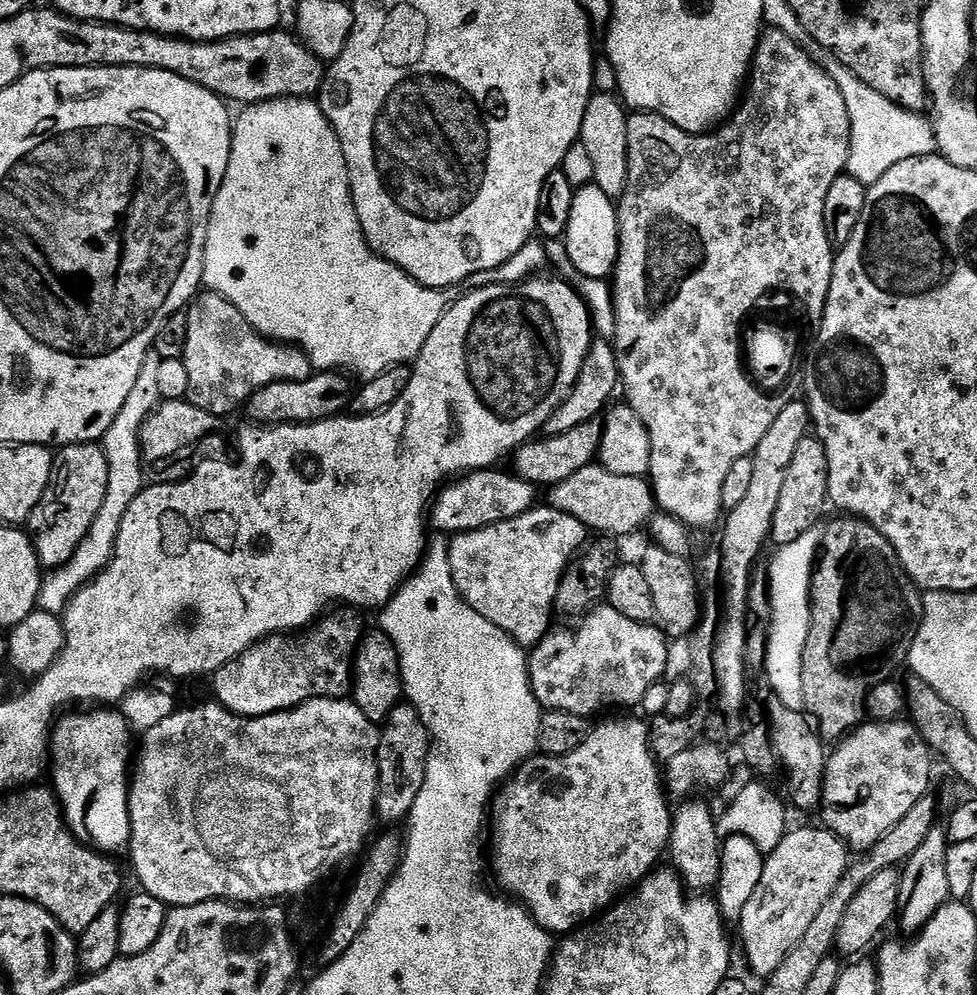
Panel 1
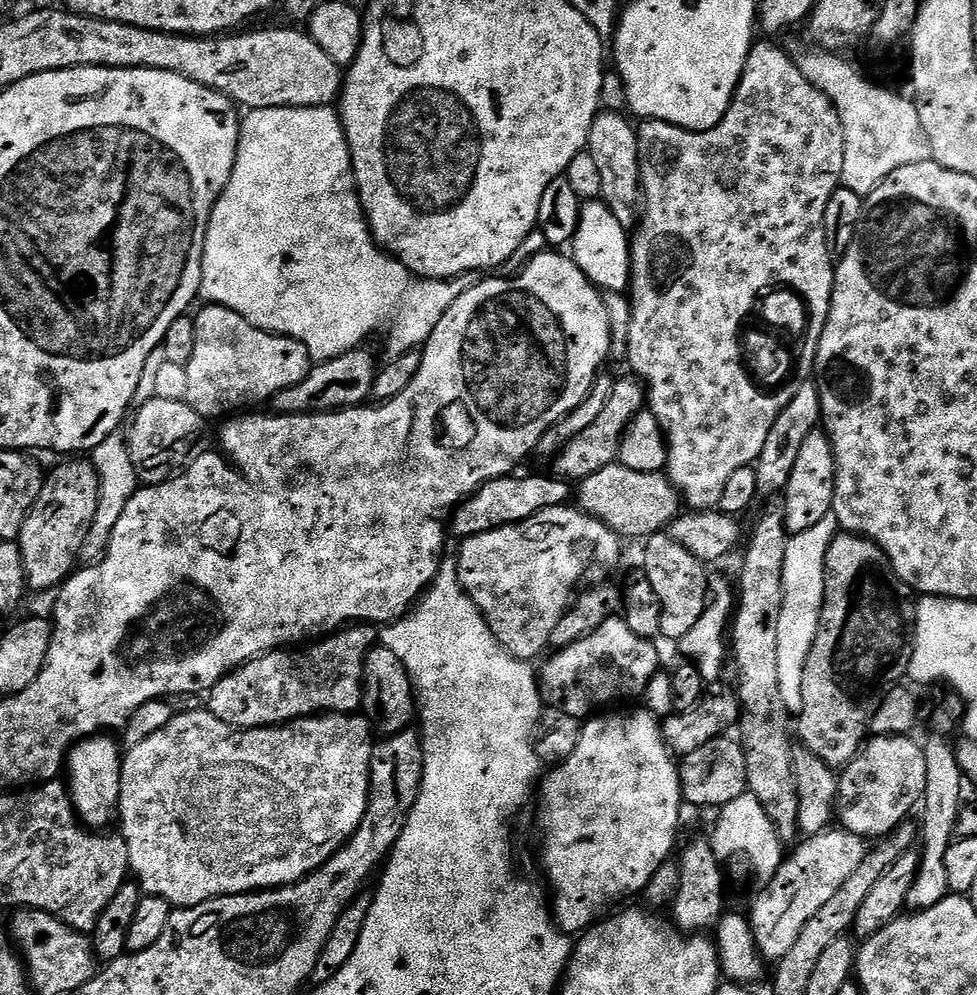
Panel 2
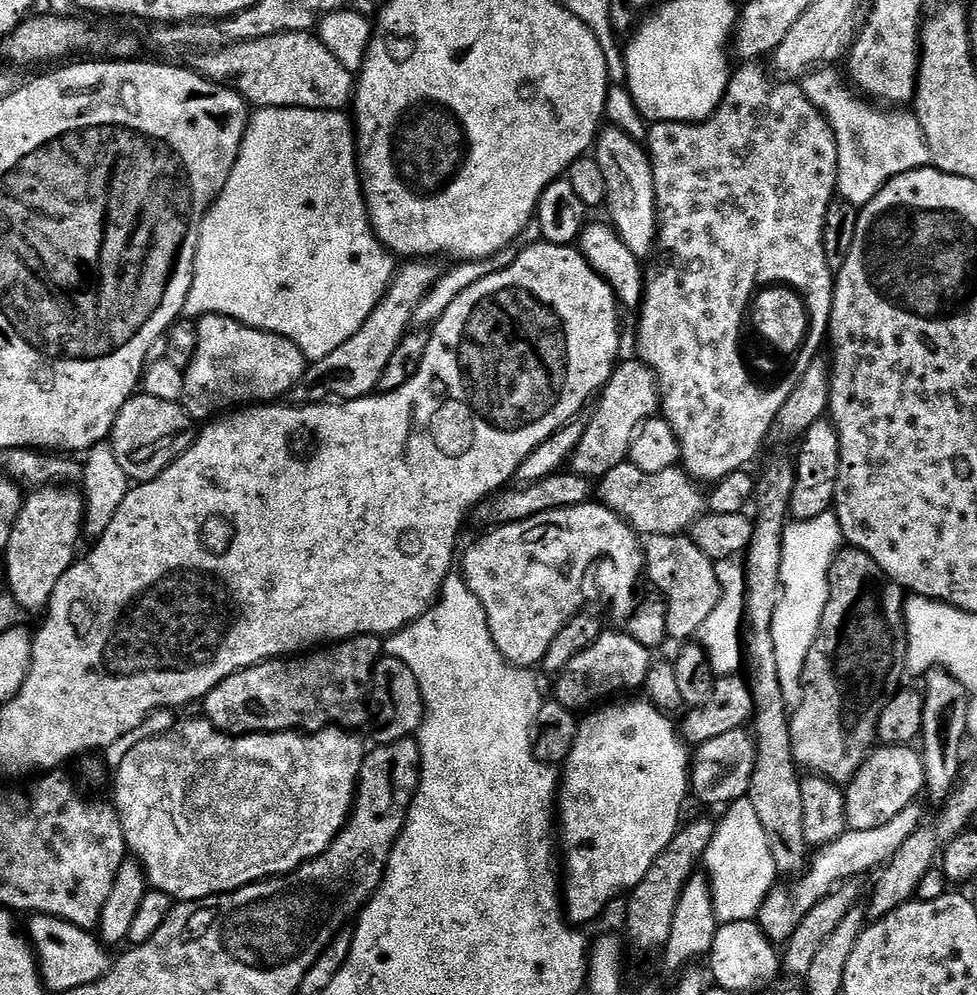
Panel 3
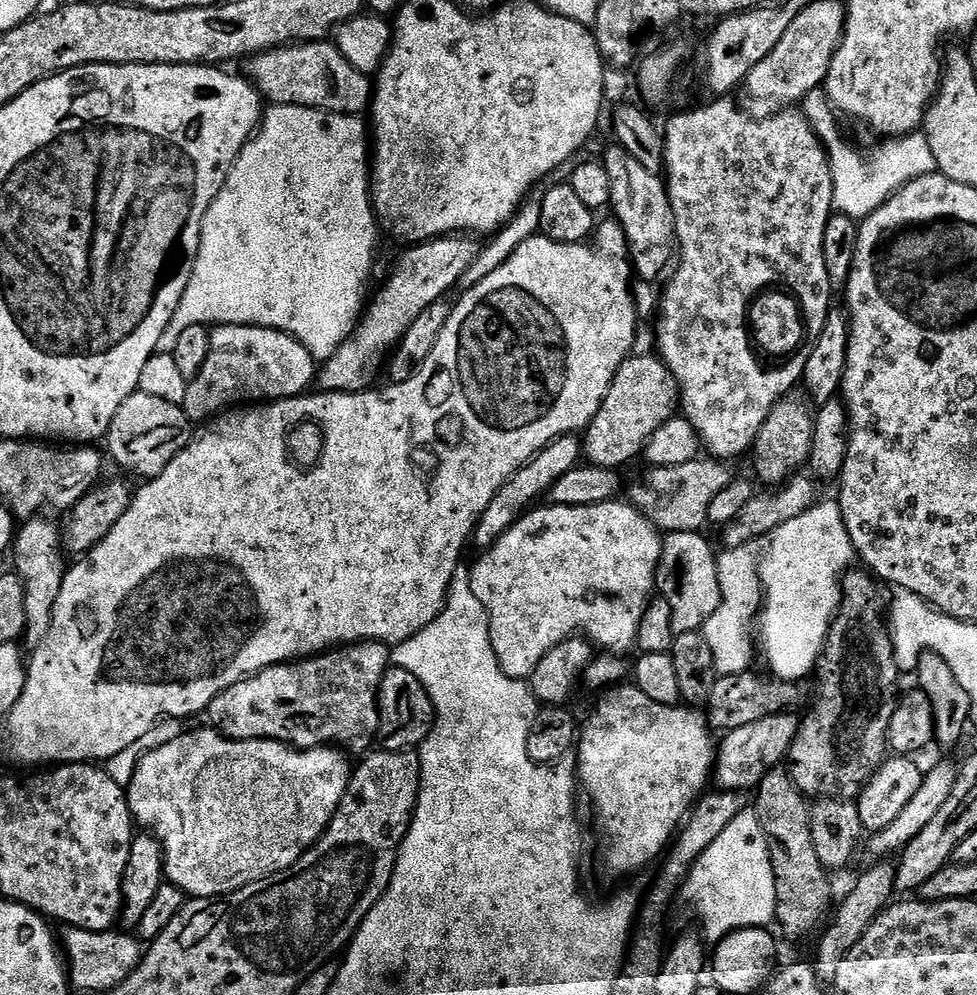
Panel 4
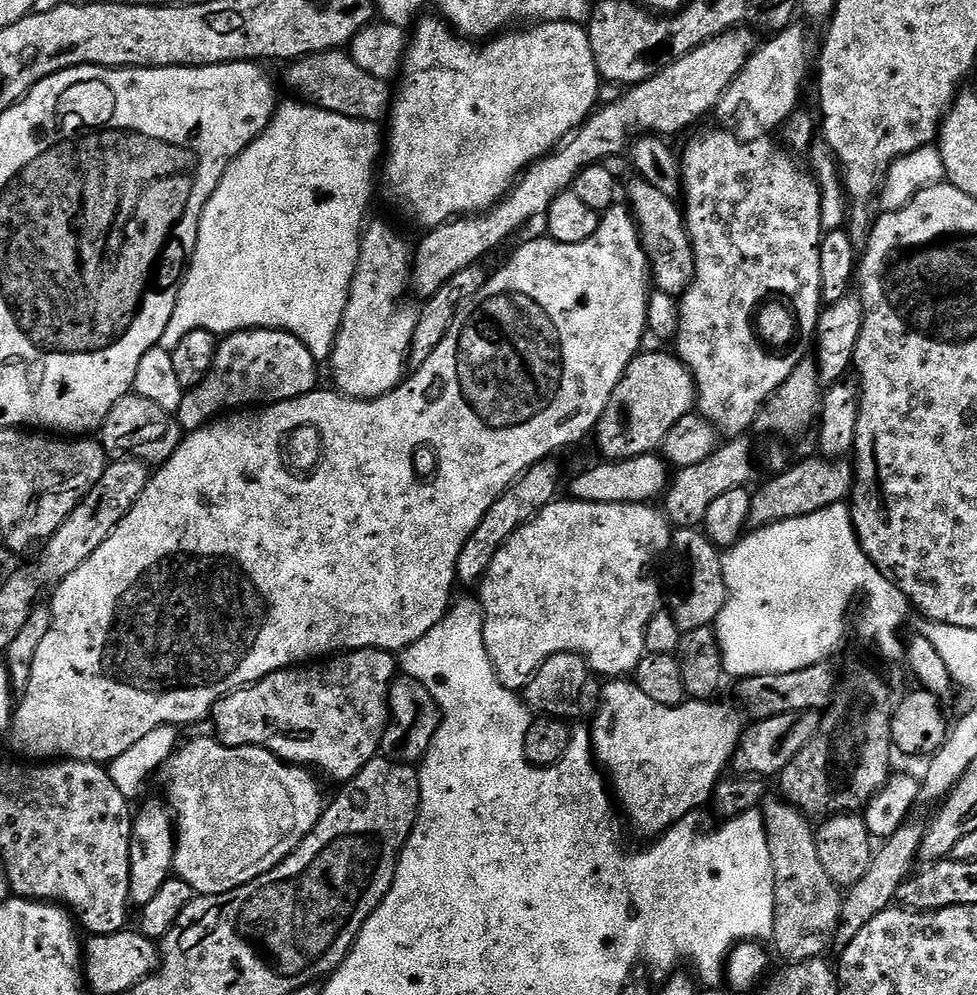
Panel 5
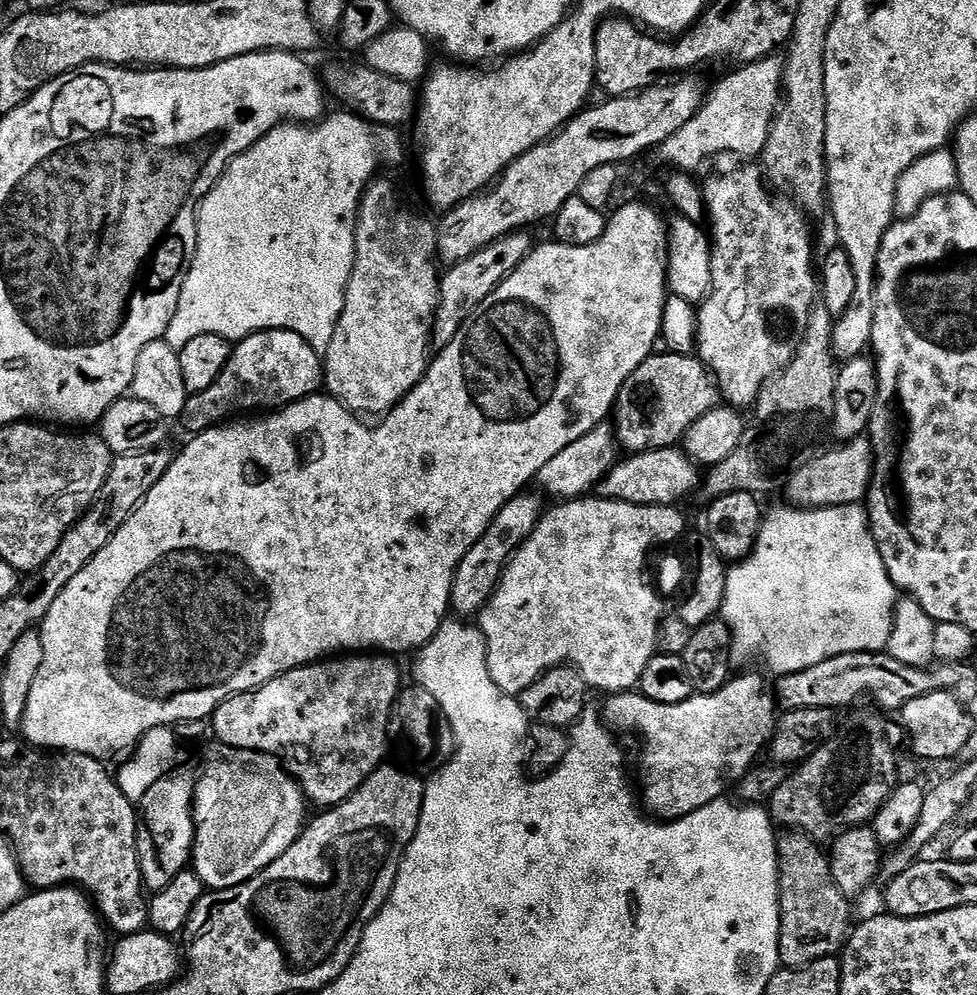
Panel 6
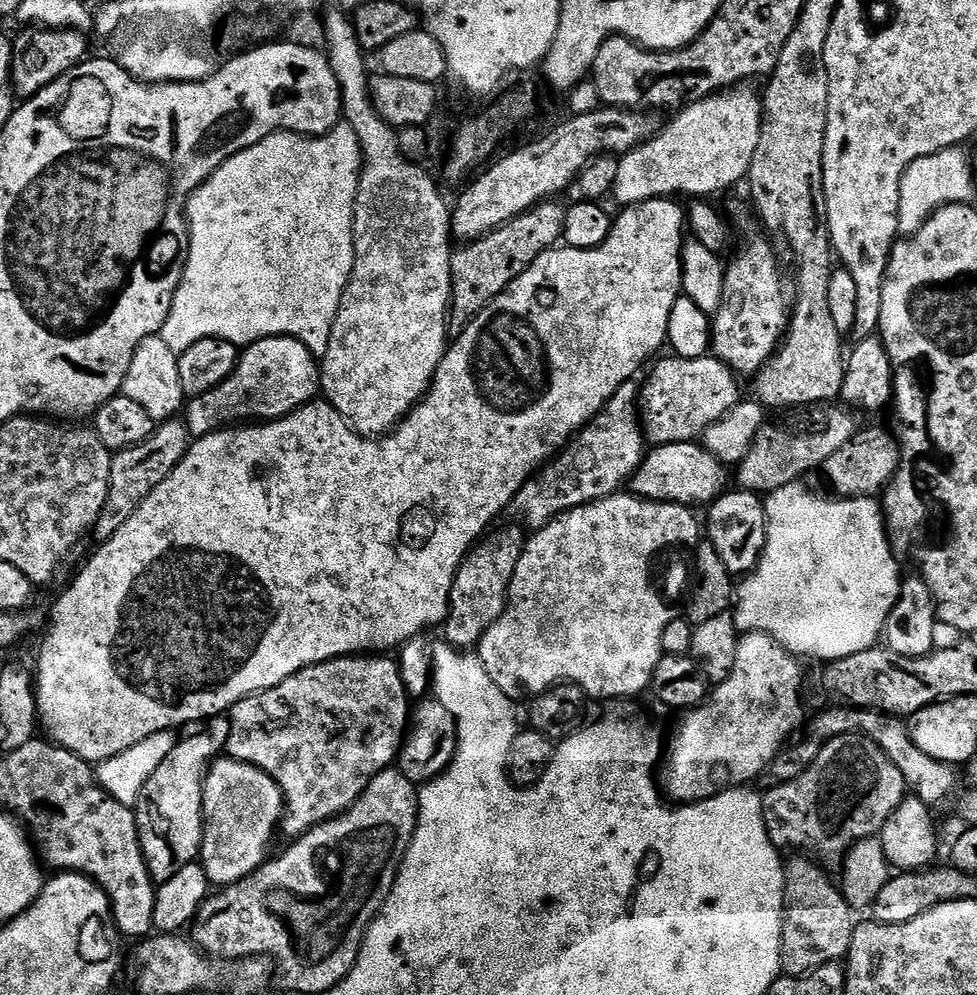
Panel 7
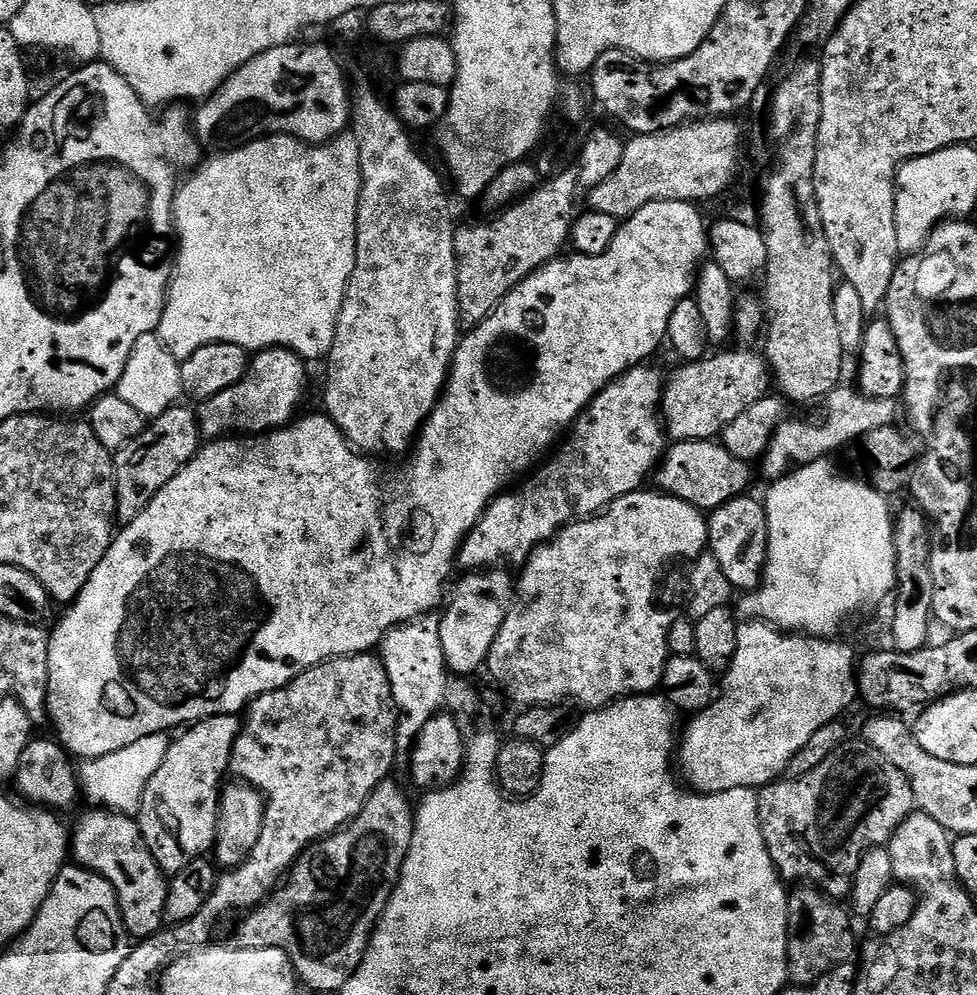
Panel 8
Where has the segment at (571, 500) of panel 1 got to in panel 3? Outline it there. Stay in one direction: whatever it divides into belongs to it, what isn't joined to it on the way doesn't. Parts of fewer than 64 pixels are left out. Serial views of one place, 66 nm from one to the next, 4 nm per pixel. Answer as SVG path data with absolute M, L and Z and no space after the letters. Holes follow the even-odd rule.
M631 462L614 466L610 474L600 477L598 481L598 500L605 508L621 516L637 534L644 538L662 534L678 536L687 533L706 512L705 489L680 466L667 468L658 474L646 474L646 470L638 470L638 466L634 466Z

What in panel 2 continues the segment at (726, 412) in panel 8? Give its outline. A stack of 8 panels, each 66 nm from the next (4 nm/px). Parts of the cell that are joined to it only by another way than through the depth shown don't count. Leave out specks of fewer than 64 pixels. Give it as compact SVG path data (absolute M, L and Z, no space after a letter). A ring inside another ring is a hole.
M636 378L632 380L616 380L612 385L611 392L608 393L608 401L602 406L602 414L592 425L586 426L582 434L574 434L564 444L564 449L556 453L551 461L551 471L559 476L561 480L569 482L579 482L594 474L597 470L602 470L602 466L610 466L617 463L620 455L620 444L624 441L624 431L632 423L646 404L646 392L641 381Z

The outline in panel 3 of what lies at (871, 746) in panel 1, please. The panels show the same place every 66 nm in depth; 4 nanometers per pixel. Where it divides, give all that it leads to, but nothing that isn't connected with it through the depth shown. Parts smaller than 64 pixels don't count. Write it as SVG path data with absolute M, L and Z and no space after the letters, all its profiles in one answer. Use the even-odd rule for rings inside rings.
M902 744L877 747L867 762L860 767L855 778L846 785L849 829L874 830L886 826L886 822L890 822L890 818L902 814L902 810L906 810L906 806L917 803L921 799L920 792L922 796L924 791L924 757L915 747Z

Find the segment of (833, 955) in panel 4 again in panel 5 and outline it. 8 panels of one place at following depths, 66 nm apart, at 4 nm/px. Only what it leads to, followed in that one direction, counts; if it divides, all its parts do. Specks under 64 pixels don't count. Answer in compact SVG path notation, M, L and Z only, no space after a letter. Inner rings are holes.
M909 822L892 833L883 841L884 844L875 849L872 853L870 870L862 882L858 882L853 888L843 893L840 902L840 917L838 918L838 930L834 941L837 949L843 950L848 944L854 942L854 938L869 922L880 912L889 911L893 907L898 890L903 886L904 881L913 875L918 864L920 847L924 838L925 825Z

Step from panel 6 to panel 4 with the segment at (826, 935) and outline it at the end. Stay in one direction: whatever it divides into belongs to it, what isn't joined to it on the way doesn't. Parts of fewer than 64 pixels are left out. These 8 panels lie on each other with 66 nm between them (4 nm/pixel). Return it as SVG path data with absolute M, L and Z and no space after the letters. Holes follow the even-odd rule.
M778 767L766 773L754 790L754 811L764 835L768 837L776 887L775 923L780 924L781 930L792 940L804 940L812 935L815 937L825 927L834 908L834 899L832 884L828 881L829 873L822 862L818 862L818 854L814 850L814 834L810 834L812 809L809 801L798 790L791 775L783 767Z

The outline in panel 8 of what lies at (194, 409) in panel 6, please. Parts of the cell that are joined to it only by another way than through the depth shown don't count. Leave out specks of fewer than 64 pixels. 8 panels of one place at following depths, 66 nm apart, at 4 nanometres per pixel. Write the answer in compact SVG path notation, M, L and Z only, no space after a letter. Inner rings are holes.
M266 348L255 353L249 359L244 377L234 382L230 390L222 390L222 394L214 394L214 398L199 401L195 414L200 421L201 437L211 442L237 434L267 434L291 424L308 380L304 367L304 357L288 348Z

